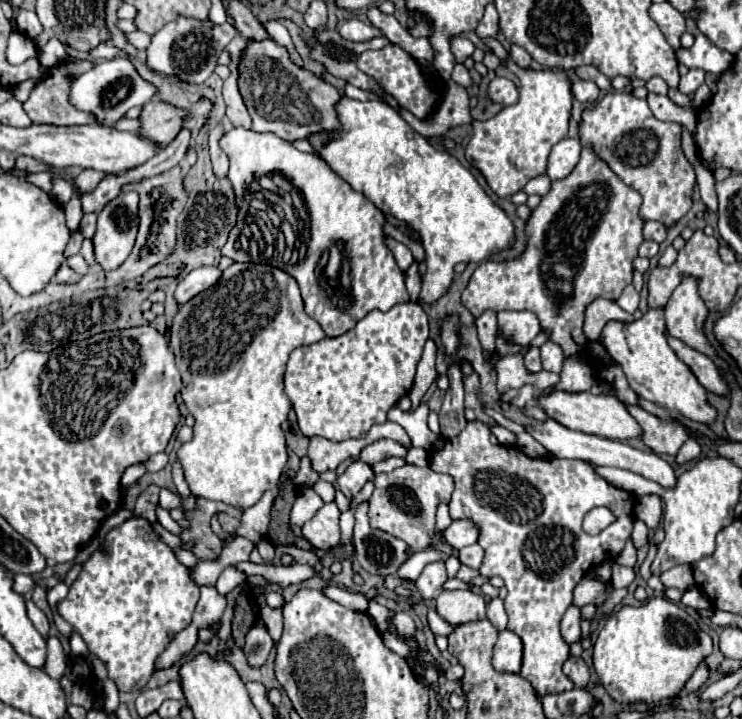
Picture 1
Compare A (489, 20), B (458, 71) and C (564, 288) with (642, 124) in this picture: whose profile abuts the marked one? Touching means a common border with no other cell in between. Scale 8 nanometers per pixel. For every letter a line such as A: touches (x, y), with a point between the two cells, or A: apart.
A: apart
B: apart
C: touches (618, 178)

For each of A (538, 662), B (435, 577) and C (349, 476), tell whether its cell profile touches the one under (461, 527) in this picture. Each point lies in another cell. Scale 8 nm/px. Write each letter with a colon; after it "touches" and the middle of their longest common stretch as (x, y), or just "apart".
A: touches (471, 521)
B: apart
C: apart

